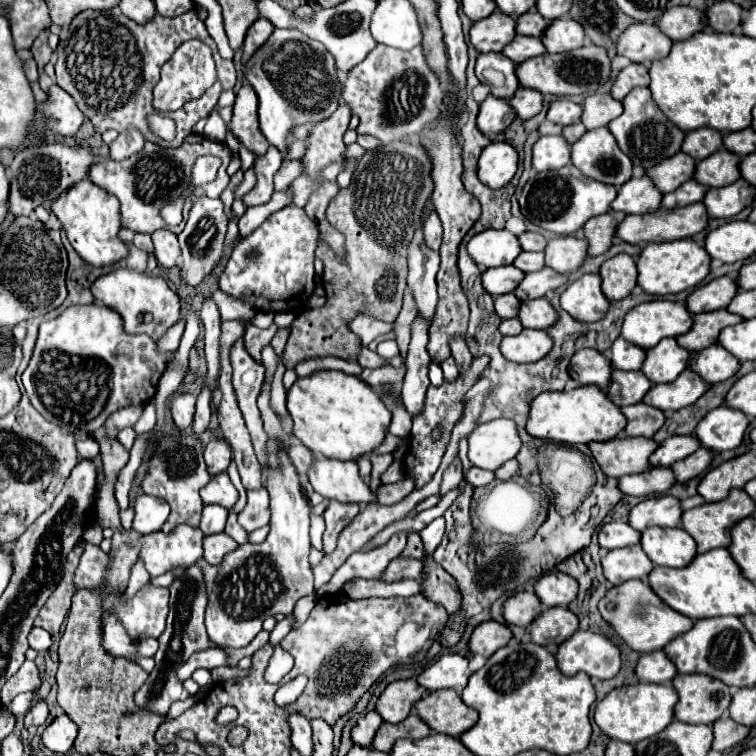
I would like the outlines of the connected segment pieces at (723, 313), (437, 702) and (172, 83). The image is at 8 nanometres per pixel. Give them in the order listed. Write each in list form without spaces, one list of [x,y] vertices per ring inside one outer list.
[[[714,310],[714,312],[696,314],[692,320],[694,320],[692,328],[686,334],[680,334],[676,338],[676,342],[690,352],[698,352],[702,348],[708,348],[708,346],[716,344],[722,328],[742,322],[740,316],[730,314],[728,310]]]
[[[434,690],[414,704],[418,716],[440,734],[458,738],[472,728],[478,720],[478,712],[466,706],[454,690]]]
[[[188,40],[182,46],[176,48],[172,58],[162,66],[162,78],[154,86],[154,102],[152,106],[158,112],[172,112],[182,108],[190,98],[198,98],[204,94],[206,88],[210,88],[216,80],[216,68],[212,50],[200,42],[200,40]]]

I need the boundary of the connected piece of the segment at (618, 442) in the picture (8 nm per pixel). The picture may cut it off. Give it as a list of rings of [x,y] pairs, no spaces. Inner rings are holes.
[[[612,438],[608,442],[590,442],[588,448],[610,478],[638,474],[650,468],[648,456],[658,448],[650,438]]]

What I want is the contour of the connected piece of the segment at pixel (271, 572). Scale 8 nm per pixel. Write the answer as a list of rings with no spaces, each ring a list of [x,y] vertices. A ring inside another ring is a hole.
[[[280,442],[270,444],[272,466],[264,468],[264,486],[270,492],[270,534],[262,544],[242,544],[234,552],[226,554],[218,566],[210,566],[198,560],[206,584],[206,628],[216,646],[242,648],[256,638],[262,630],[262,622],[268,616],[290,614],[294,604],[314,592],[312,570],[308,564],[310,548],[310,504],[302,494],[300,476],[292,466]]]

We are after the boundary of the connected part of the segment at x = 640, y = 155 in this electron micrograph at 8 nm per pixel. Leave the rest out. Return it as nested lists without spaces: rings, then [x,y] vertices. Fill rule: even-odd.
[[[634,88],[622,100],[622,106],[624,106],[624,112],[608,124],[608,130],[616,138],[620,150],[626,156],[630,156],[630,160],[636,166],[642,166],[648,170],[648,168],[656,166],[660,160],[666,160],[668,156],[674,156],[676,152],[680,152],[684,132],[680,128],[676,128],[674,124],[670,124],[668,118],[660,112],[660,108],[656,108],[656,104],[650,98],[648,88]]]

